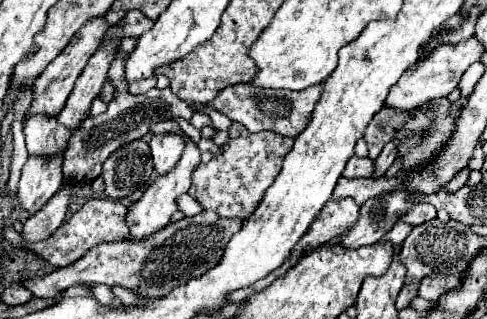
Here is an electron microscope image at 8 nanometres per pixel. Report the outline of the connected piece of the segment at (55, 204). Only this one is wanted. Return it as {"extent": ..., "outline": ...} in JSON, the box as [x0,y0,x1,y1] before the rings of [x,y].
{"extent":[23,187,71,243],"outline":[[[63,187],[55,193],[55,197],[51,197],[51,201],[45,205],[45,209],[41,209],[41,213],[35,213],[33,217],[29,217],[23,225],[23,241],[25,243],[37,243],[47,239],[51,233],[55,233],[63,219],[65,219],[65,211],[67,205],[71,201],[71,191],[69,187]]]}

